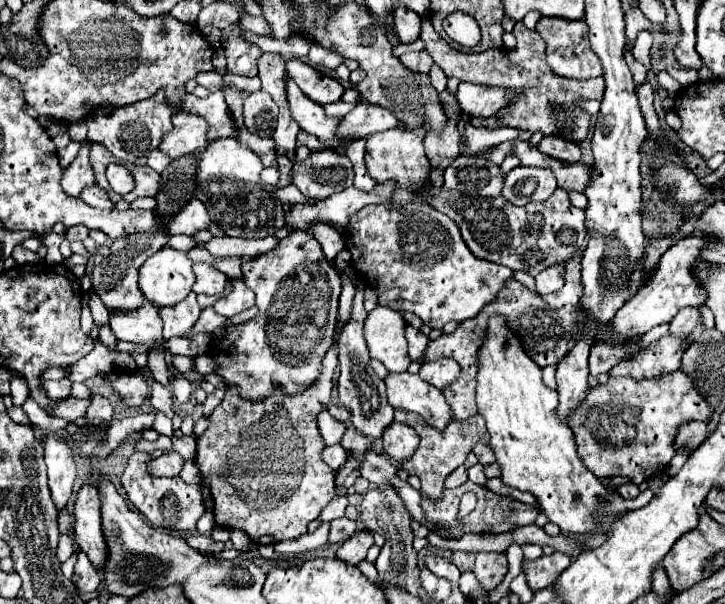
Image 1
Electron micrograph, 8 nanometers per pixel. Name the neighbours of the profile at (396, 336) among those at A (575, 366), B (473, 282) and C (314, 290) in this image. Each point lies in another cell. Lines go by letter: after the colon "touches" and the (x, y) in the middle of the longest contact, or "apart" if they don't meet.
A: apart
B: touches (389, 307)
C: apart

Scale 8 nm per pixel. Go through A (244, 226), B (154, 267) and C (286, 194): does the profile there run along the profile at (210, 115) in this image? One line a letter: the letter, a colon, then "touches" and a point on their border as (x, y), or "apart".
A: touches (223, 137)
B: apart
C: apart

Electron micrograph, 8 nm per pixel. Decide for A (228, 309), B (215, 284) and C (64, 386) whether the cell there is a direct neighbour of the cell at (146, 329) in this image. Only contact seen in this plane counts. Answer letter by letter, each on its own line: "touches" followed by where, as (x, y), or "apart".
A: apart
B: apart
C: apart

